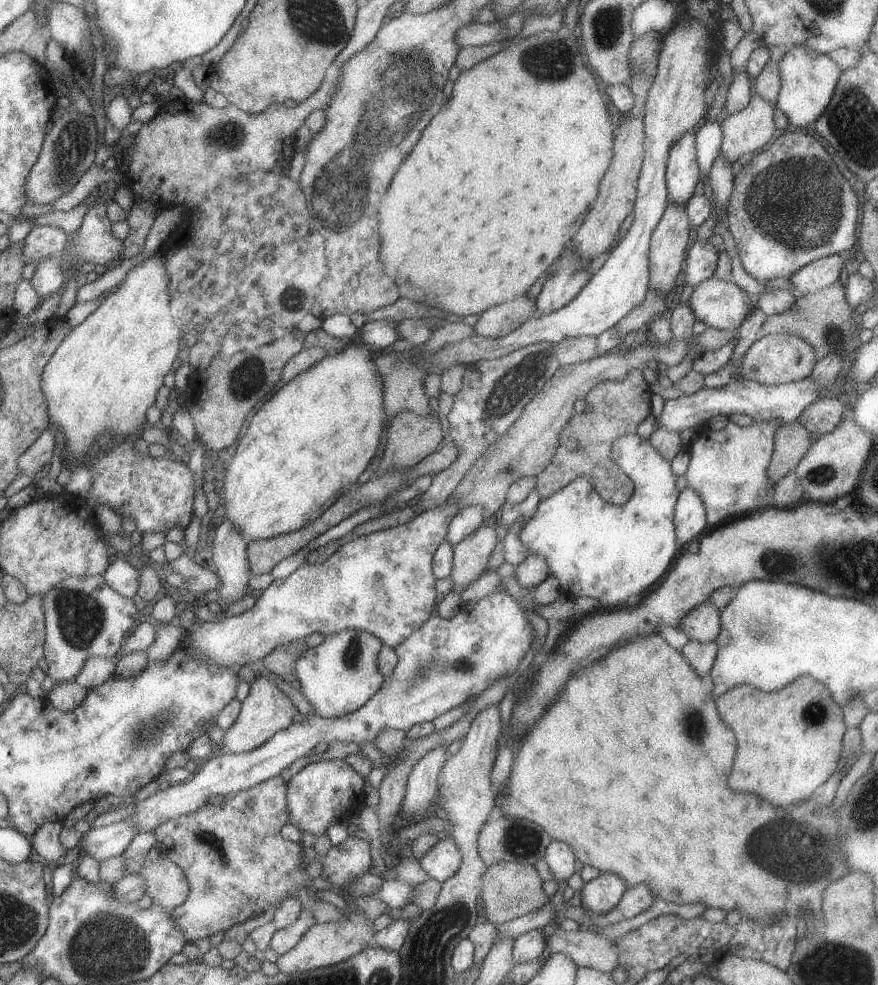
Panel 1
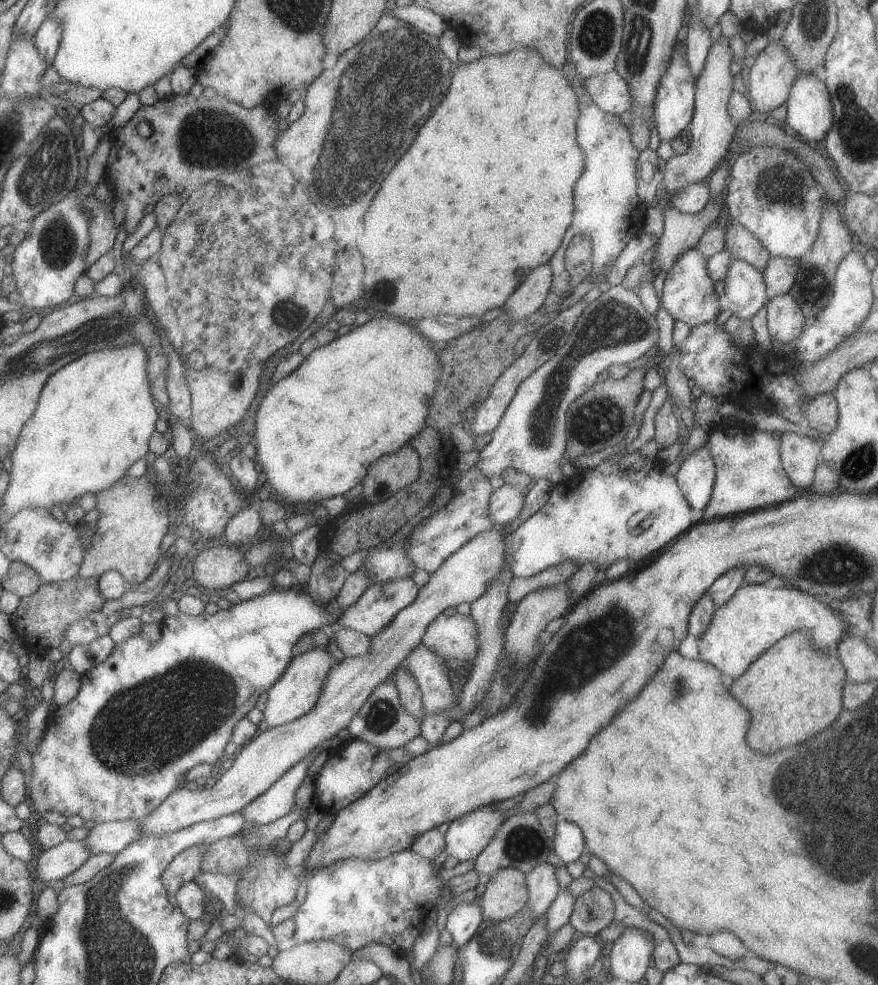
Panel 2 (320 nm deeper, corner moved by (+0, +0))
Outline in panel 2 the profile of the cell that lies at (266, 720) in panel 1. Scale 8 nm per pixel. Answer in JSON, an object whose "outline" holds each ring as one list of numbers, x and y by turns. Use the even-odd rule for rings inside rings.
{"outline":[[316,647,294,656,284,674,267,690,269,699,263,711,263,722,267,728,292,722,310,712,316,706,326,677,336,664,338,662,328,647]]}

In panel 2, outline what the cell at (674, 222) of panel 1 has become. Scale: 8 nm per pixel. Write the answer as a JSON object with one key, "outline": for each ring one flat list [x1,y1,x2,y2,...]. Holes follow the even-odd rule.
{"outline":[[722,35,714,40,695,82,695,111,689,127,692,135,690,148,683,155,673,155,665,162,662,185,669,196,683,189,684,185,702,181,710,176,718,167,728,150,728,145,733,140,737,125,730,118,729,100,739,86,738,77,733,77,730,71,730,64,734,60,738,59,734,56,728,38]]}

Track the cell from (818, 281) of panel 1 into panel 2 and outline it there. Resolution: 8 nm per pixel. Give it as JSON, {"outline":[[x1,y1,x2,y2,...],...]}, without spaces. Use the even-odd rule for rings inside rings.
{"outline":[[771,256,762,272,767,286,767,297,771,299,782,293,789,293,800,268,798,259]]}

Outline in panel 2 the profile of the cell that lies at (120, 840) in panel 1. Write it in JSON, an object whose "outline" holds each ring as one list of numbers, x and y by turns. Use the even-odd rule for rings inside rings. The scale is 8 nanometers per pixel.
{"outline":[[62,841,58,846,44,850,33,871,34,882,39,886,56,885,72,874,92,853,82,841]]}

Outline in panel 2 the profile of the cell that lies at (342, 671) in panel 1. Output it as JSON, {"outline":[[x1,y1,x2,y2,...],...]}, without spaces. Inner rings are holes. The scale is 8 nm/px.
{"outline":[[402,577,387,583,372,583,359,599,350,605,341,616,339,626,357,630,370,638,380,632,403,608,411,605,418,596,419,588,411,577]]}

